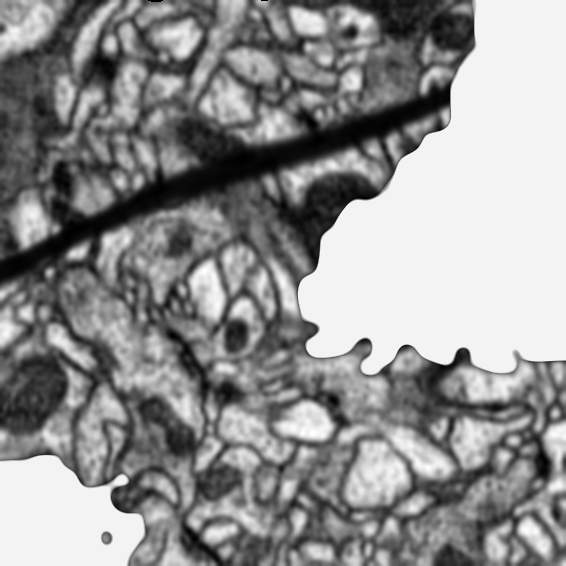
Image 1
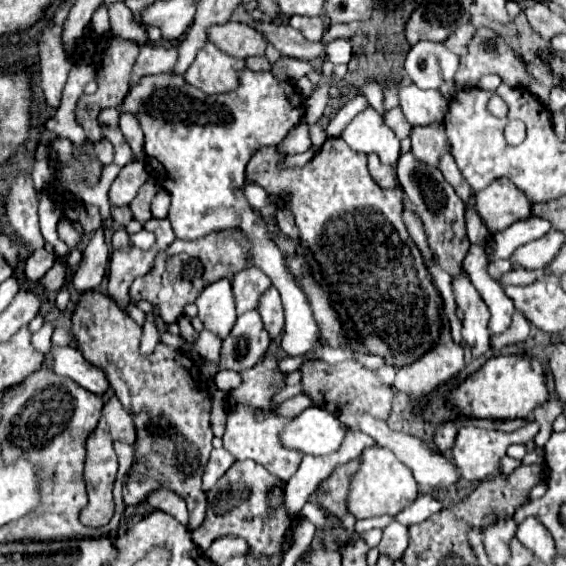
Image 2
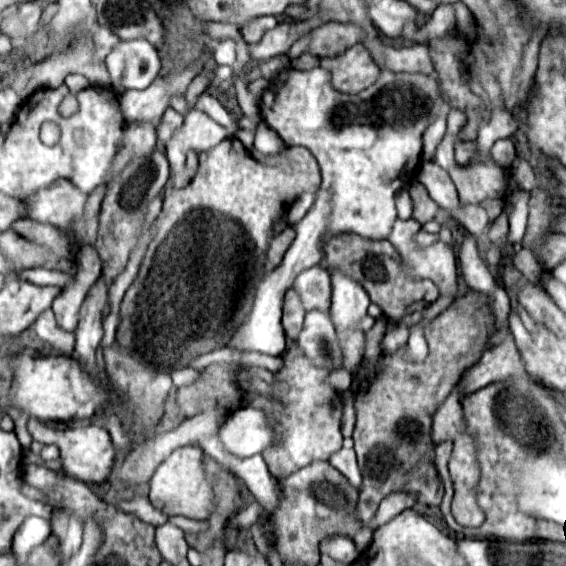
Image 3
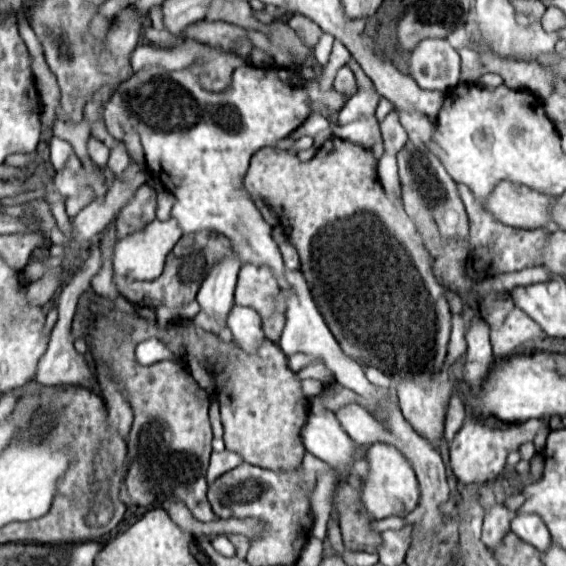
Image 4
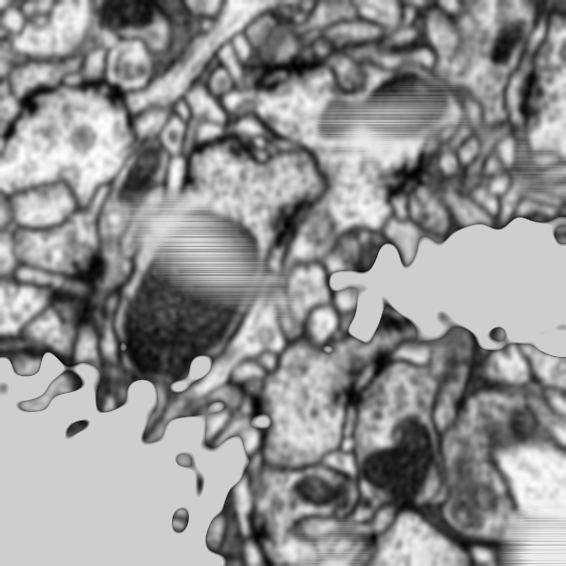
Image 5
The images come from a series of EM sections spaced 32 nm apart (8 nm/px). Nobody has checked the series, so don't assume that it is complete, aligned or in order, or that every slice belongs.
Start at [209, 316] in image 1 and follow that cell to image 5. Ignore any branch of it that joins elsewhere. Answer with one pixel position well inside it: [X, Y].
[349, 294]

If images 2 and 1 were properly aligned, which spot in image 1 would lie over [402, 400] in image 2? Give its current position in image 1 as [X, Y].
[396, 388]

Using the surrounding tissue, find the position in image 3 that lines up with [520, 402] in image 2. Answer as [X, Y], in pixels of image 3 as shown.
[45, 402]

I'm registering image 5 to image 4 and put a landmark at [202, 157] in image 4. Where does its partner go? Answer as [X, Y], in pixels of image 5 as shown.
[363, 157]

